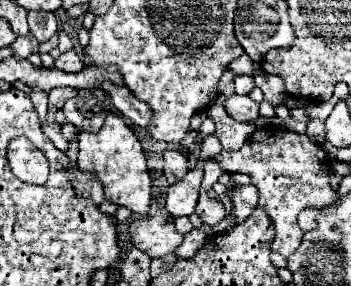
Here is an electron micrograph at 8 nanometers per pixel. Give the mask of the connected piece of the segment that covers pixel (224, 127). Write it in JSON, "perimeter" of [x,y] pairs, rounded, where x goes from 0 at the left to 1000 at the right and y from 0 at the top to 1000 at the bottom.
{"perimeter":[[[613,350],[607,364],[595,364],[595,378],[584,385],[584,399],[595,413],[607,413],[613,427],[615,458],[613,476],[630,490],[630,510],[635,517],[687,517],[698,500],[698,490],[715,476],[715,462],[726,455],[721,434],[692,434],[692,427],[664,427],[647,399],[641,399],[641,378],[635,378],[635,350]]]}

